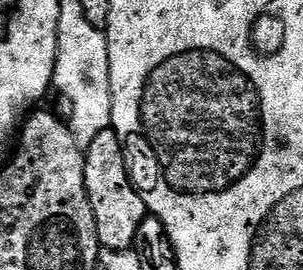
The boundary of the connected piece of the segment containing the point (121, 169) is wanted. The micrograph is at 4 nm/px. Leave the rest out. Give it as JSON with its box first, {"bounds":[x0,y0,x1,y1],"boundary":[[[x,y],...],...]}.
{"bounds":[84,128,148,250],"boundary":[[[113,128],[105,129],[100,131],[100,135],[96,135],[96,139],[92,139],[92,147],[84,152],[86,190],[96,219],[98,244],[102,249],[129,250],[136,239],[136,231],[140,231],[140,223],[144,223],[148,216],[148,210],[144,199],[140,199],[137,189],[130,182],[126,155],[122,152],[120,139]]]}

